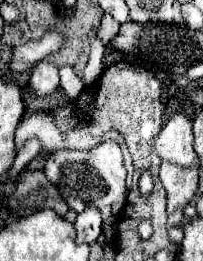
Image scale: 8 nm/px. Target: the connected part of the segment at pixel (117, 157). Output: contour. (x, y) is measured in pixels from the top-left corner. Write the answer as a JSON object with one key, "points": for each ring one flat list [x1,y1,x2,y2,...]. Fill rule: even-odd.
{"points":[[105,142,91,150,55,150,47,158,45,164,45,176,51,180,51,184,57,186,61,192,61,198,67,202,71,210,81,214,87,206,103,208,119,202,127,190,125,186,125,166,123,166,123,154,119,144]]}

